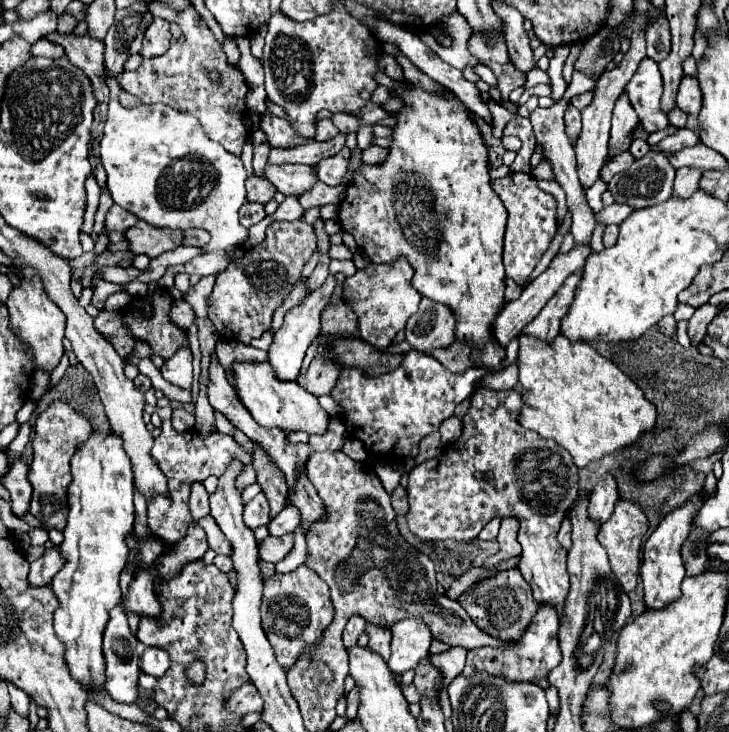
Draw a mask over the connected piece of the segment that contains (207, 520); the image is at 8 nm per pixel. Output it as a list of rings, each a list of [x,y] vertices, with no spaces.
[[[206,515],[206,517],[198,519],[198,525],[206,531],[210,549],[214,549],[216,553],[222,553],[222,555],[230,555],[232,553],[232,547],[228,543],[228,539],[222,535],[220,527],[216,525],[216,521],[212,521],[212,515]]]

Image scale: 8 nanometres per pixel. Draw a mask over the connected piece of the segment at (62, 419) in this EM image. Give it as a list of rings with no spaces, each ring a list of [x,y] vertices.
[[[56,401],[46,411],[42,411],[38,415],[34,431],[36,431],[36,437],[32,441],[34,459],[32,459],[30,473],[28,473],[28,481],[34,489],[32,501],[30,501],[30,513],[36,519],[40,519],[40,523],[46,529],[62,531],[66,525],[66,515],[68,515],[68,497],[66,497],[68,493],[66,493],[66,489],[72,481],[70,459],[72,459],[72,453],[76,453],[78,445],[88,441],[88,437],[92,435],[92,425],[84,415],[78,415],[66,403]]]

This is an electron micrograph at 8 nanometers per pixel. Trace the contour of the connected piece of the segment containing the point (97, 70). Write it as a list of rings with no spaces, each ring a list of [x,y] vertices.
[[[46,35],[50,41],[62,45],[66,49],[68,61],[84,71],[84,75],[92,83],[92,91],[96,95],[96,109],[94,109],[94,123],[92,123],[92,145],[94,149],[100,147],[102,129],[106,123],[106,109],[108,109],[108,87],[104,81],[104,45],[90,35],[72,37],[72,35]]]

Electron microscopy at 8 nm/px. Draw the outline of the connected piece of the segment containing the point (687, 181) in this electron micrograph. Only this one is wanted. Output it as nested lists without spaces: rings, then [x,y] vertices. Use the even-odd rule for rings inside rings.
[[[688,167],[678,169],[676,171],[676,181],[674,181],[672,195],[680,197],[680,199],[688,199],[694,191],[698,191],[700,177],[702,177],[702,173],[698,169],[688,169]]]

